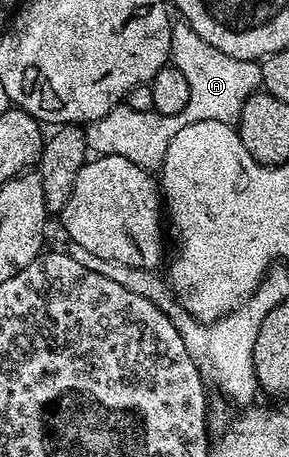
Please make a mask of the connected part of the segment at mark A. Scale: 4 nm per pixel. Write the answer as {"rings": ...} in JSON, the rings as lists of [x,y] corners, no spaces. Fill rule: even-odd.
{"rings":[[[181,19],[175,20],[170,26],[170,61],[181,71],[184,79],[188,79],[188,107],[184,107],[184,111],[171,117],[160,117],[132,115],[129,107],[125,103],[120,103],[115,109],[107,111],[100,119],[91,121],[85,126],[86,147],[91,154],[103,157],[120,155],[132,163],[153,170],[161,166],[164,155],[168,151],[168,143],[172,143],[172,135],[176,135],[180,127],[188,127],[188,123],[197,121],[237,122],[242,115],[244,103],[253,93],[259,92],[262,83],[262,67],[259,62],[232,59],[232,55],[224,55],[224,51],[216,51],[212,43],[204,43],[204,39],[200,39],[200,35],[196,35],[196,31],[192,31],[192,27]]]}

